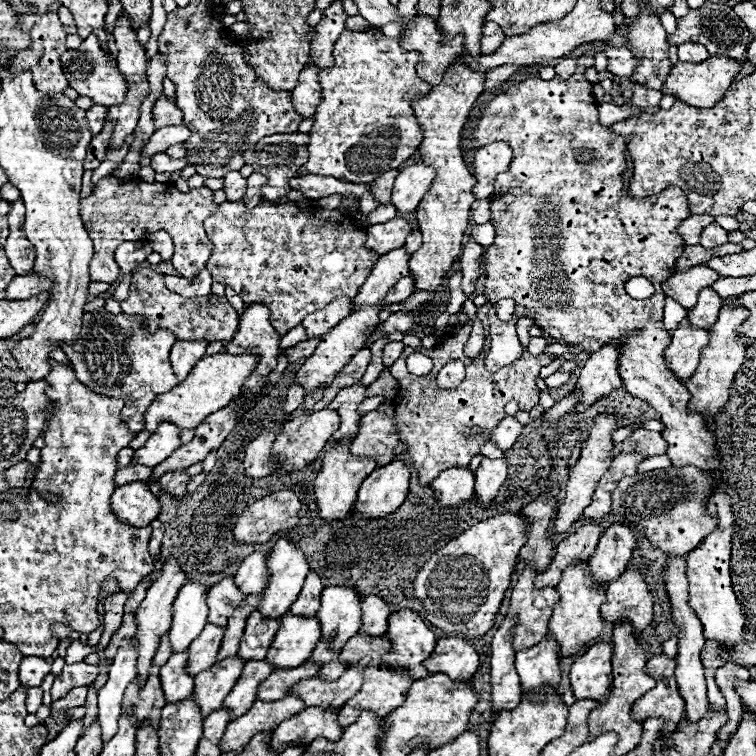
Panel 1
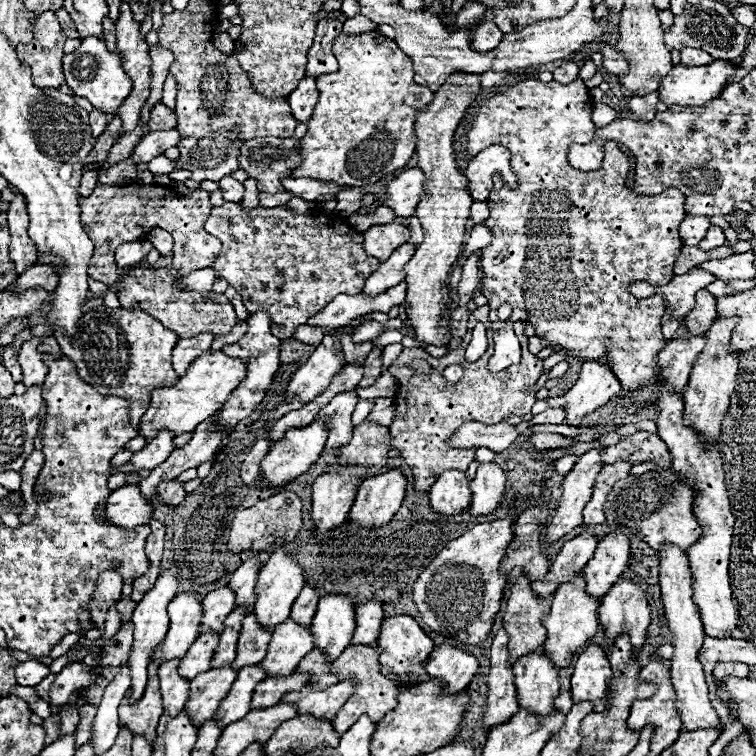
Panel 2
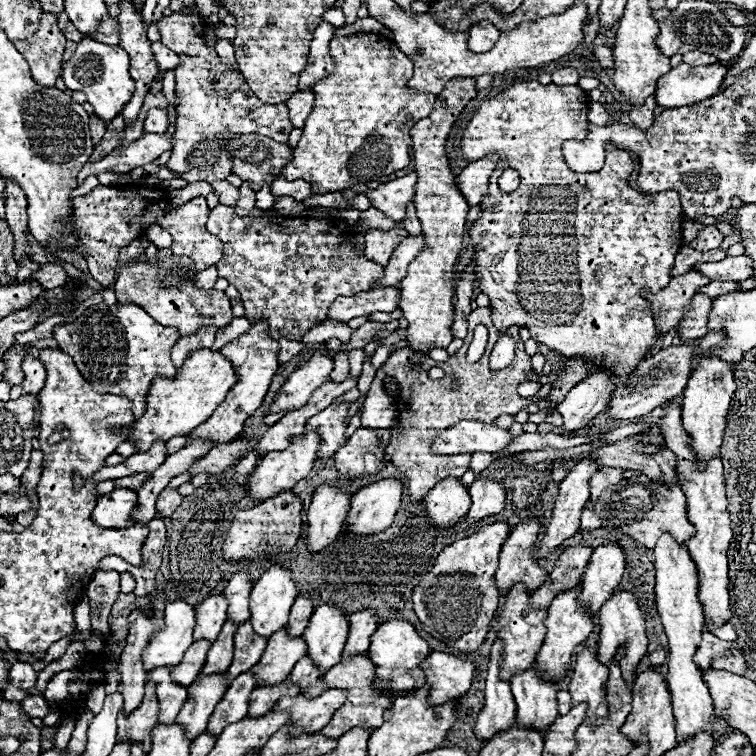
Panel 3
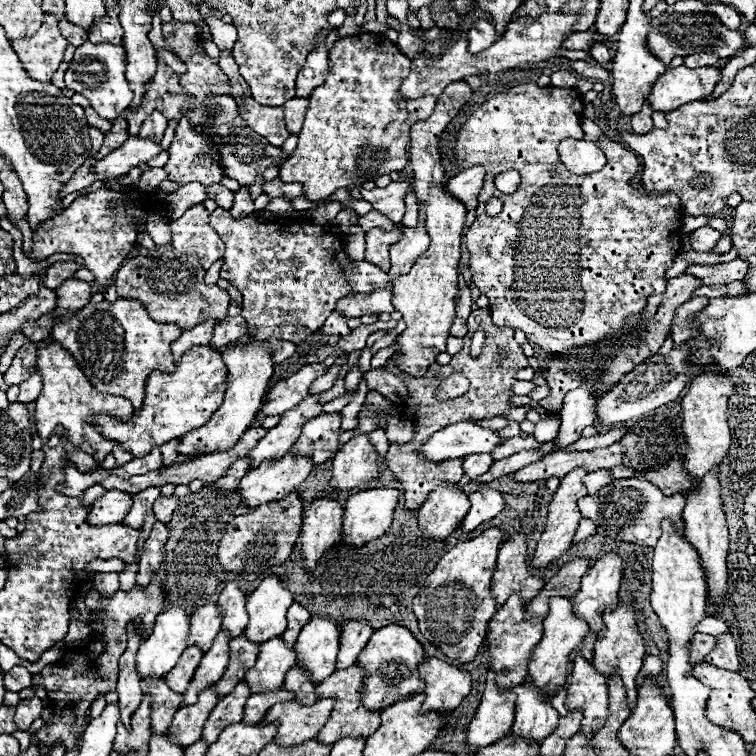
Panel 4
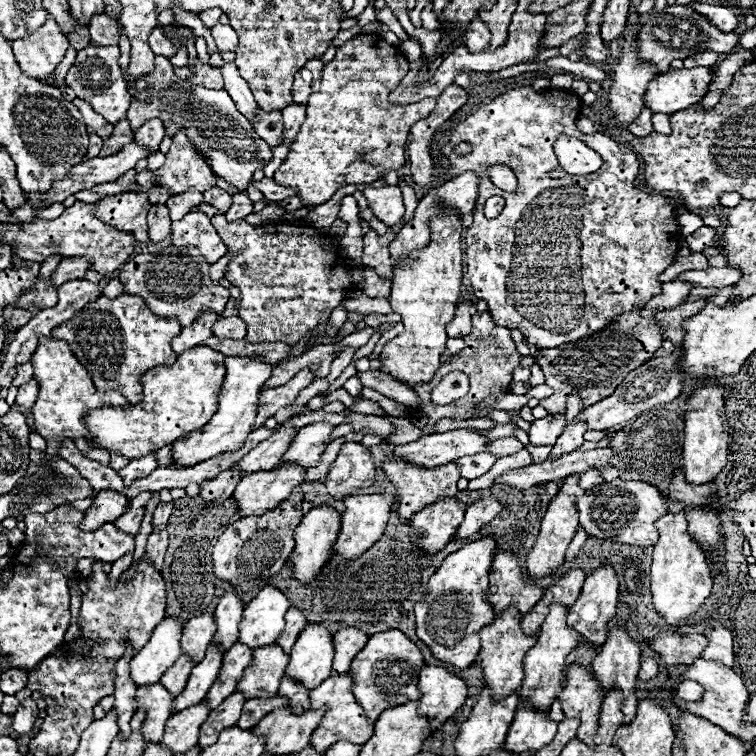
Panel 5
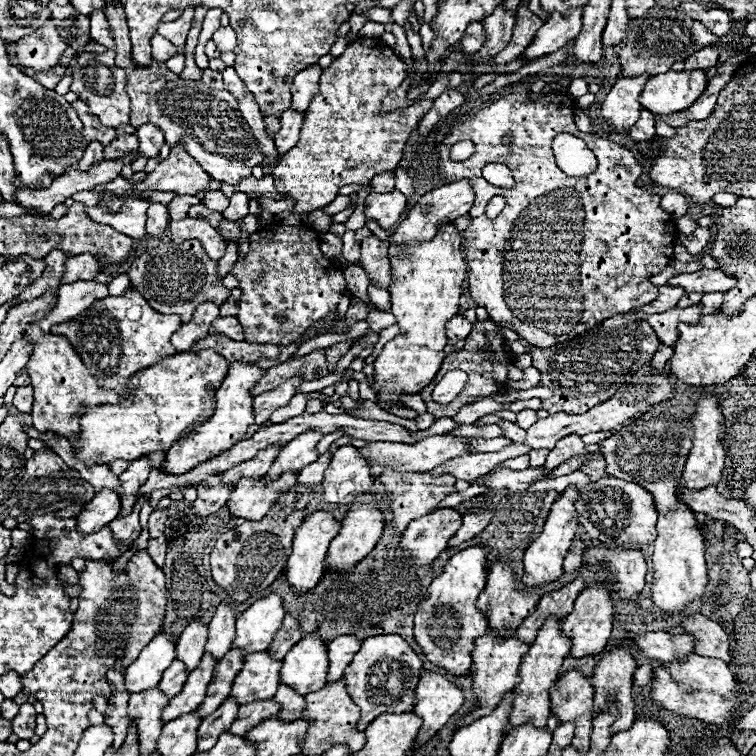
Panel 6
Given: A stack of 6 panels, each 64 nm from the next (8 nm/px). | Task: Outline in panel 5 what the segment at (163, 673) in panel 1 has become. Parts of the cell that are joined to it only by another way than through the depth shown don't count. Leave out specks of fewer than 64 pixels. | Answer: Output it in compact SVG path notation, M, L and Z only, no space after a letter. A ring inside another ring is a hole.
M160 684L140 686L136 692L136 710L146 712L146 720L142 726L142 736L146 744L152 740L160 740L164 734L164 724L172 716L170 706L174 702L174 696L162 688Z

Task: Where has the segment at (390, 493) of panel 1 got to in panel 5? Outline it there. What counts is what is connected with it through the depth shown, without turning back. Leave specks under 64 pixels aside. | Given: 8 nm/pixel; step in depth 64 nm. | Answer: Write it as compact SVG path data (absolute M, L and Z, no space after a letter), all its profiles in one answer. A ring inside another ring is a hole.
M384 494L350 496L350 498L346 498L344 500L346 510L342 514L342 528L340 528L340 534L338 534L338 538L336 538L334 546L332 546L332 554L338 554L338 556L354 560L356 556L362 556L368 548L372 548L384 534L392 502L394 502L394 498L392 496L384 496Z

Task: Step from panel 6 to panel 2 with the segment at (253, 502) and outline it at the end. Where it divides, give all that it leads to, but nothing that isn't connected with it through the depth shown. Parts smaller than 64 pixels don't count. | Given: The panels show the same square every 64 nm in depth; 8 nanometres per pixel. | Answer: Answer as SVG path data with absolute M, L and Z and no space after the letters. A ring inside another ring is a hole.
M312 422L310 426L306 428L292 428L286 432L286 436L274 446L270 448L270 452L264 456L260 468L262 468L262 486L268 486L268 488L278 488L278 486L284 486L288 482L292 482L294 478L302 476L304 472L310 470L310 466L318 460L322 448L324 448L324 442L328 438L328 428L326 428L326 422Z

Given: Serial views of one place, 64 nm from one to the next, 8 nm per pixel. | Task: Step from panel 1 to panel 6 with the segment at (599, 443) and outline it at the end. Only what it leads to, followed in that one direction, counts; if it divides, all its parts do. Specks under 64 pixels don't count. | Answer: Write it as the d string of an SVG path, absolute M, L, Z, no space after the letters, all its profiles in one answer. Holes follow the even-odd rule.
M568 488L554 504L552 504L552 510L550 510L550 516L544 524L544 530L540 534L540 538L534 540L534 544L524 552L524 574L522 574L522 586L542 586L542 584L550 584L550 582L556 582L560 576L562 576L562 570L564 570L564 558L568 554L568 548L574 540L574 534L576 534L576 526L578 526L578 516L576 516L576 504L578 500L578 490L574 488Z

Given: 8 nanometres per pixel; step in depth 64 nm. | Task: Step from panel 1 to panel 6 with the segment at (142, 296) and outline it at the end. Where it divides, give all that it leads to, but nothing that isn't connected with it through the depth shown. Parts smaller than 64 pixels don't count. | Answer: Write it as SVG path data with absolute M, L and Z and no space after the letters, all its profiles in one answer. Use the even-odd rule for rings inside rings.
M188 240L184 244L162 242L154 250L144 252L140 258L136 258L128 270L128 276L132 290L140 292L156 312L178 314L182 322L192 318L198 304L214 300L220 306L230 296L230 290L224 288L222 278L216 276L216 260L208 258L198 240Z

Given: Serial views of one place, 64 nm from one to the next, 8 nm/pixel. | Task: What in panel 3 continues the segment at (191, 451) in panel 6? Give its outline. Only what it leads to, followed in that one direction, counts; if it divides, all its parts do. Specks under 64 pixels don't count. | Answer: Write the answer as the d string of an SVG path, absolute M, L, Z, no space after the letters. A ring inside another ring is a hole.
M256 322L246 334L242 334L238 340L226 344L220 354L224 358L230 360L230 364L236 368L236 384L228 390L228 396L226 400L216 408L216 412L208 418L208 422L200 424L198 428L194 428L190 434L188 434L188 440L186 444L190 444L192 440L196 438L202 438L202 440L212 440L214 444L228 444L232 440L236 440L244 428L244 422L260 408L266 392L268 392L268 386L270 386L270 380L274 376L274 372L278 370L278 360L276 360L276 352L278 352L278 342L272 340L268 334L266 334L266 328L268 324L266 322Z

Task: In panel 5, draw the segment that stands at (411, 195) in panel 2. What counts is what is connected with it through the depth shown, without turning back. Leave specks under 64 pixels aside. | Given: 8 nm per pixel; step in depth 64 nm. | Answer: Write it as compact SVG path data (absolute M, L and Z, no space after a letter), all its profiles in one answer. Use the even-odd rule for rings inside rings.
M398 186L386 188L368 188L364 190L368 198L368 206L376 218L380 218L386 226L396 226L404 216L404 202L402 192Z

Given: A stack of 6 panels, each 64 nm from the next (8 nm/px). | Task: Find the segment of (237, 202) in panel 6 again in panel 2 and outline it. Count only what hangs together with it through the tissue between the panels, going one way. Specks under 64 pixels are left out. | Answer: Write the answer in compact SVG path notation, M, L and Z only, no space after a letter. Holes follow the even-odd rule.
M248 178L244 182L244 196L242 196L242 202L240 202L240 206L242 206L244 212L250 212L252 208L258 206L258 190L256 190L256 184L258 182L254 178Z

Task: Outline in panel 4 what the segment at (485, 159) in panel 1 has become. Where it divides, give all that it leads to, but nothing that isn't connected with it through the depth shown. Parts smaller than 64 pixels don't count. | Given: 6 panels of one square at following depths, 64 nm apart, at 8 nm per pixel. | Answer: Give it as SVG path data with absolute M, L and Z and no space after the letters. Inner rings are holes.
M472 166L472 168L466 168L462 170L460 174L456 174L454 178L448 180L448 184L444 186L444 190L454 196L456 200L460 200L466 210L474 210L476 208L476 198L478 198L478 192L482 188L482 182L484 182L484 168L482 166ZM506 170L506 172L500 172L496 174L496 186L500 192L514 192L520 184L520 174L516 170Z

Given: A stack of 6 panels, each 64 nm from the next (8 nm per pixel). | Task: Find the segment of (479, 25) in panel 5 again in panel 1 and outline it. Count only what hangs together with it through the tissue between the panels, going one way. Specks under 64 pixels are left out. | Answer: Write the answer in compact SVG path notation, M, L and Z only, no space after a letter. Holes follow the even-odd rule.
M484 22L482 26L482 38L480 38L480 50L482 52L494 52L496 48L500 48L504 40L504 30L500 26L496 26L494 22Z

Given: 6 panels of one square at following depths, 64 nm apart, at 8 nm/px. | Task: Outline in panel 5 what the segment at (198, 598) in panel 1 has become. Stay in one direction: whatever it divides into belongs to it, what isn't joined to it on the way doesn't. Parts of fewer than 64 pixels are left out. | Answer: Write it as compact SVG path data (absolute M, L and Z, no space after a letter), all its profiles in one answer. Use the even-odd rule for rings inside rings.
M164 618L158 624L150 642L130 662L130 678L136 686L160 682L160 676L182 654L180 636L182 624L178 618Z

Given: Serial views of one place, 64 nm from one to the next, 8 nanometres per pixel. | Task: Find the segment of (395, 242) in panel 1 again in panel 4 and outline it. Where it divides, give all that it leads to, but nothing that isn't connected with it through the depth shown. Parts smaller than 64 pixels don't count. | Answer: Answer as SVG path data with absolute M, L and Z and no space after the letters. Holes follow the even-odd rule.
M372 228L370 232L366 232L366 256L364 260L368 260L370 264L376 264L378 268L384 268L384 272L388 272L390 268L390 258L388 258L388 248L400 240L400 230L394 228L390 232L380 230L380 228Z

